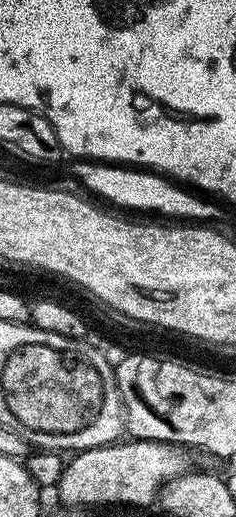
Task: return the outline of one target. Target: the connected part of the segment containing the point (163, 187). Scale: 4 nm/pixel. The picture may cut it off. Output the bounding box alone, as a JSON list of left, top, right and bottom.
[74,161,219,221]

